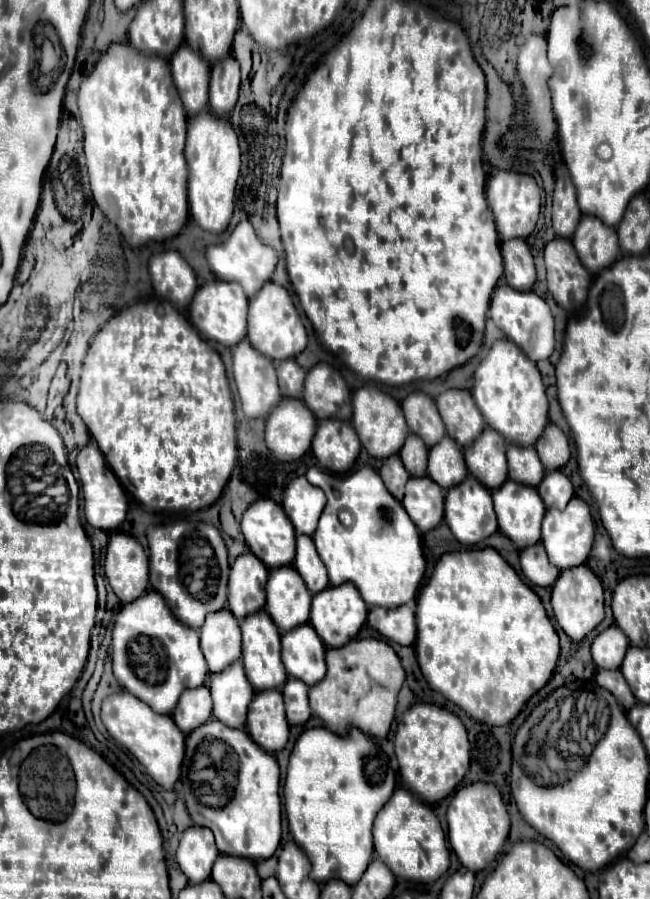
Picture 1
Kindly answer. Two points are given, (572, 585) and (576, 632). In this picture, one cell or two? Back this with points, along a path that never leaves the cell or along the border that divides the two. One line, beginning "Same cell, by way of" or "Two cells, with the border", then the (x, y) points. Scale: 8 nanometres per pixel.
Same cell, by way of (565, 609)

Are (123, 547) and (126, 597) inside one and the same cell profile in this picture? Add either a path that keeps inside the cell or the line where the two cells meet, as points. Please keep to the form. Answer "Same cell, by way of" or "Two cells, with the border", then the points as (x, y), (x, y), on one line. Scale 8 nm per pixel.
Same cell, by way of (128, 583)

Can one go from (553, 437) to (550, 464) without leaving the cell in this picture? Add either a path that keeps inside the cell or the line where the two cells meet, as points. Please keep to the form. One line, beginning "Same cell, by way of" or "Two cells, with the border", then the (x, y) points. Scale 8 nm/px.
Same cell, by way of (554, 451)

